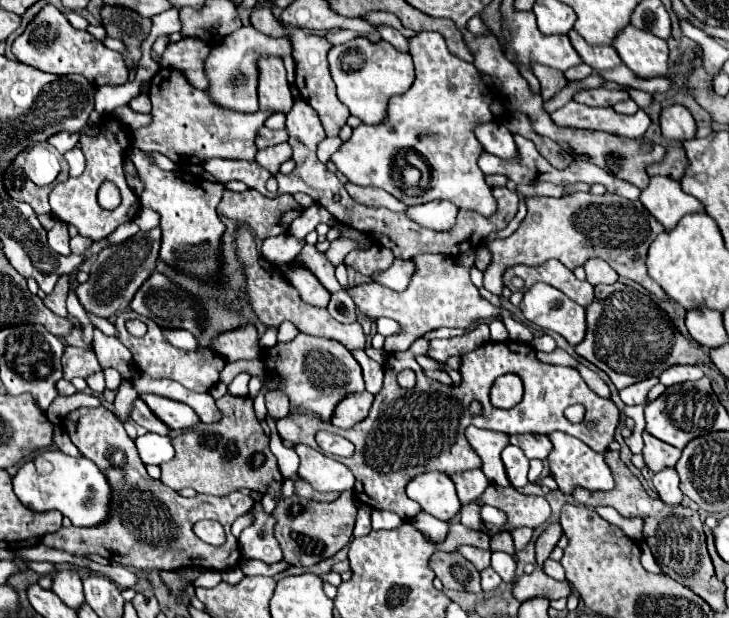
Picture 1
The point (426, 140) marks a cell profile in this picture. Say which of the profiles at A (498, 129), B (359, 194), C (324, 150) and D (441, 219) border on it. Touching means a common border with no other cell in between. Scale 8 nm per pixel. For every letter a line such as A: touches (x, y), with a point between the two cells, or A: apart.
A: touches (474, 133)
B: touches (382, 189)
C: touches (335, 151)
D: touches (436, 199)

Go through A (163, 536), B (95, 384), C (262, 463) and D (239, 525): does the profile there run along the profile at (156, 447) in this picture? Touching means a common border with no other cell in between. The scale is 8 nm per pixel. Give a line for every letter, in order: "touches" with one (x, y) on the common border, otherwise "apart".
A: touches (138, 454)
B: apart
C: touches (174, 452)
D: apart

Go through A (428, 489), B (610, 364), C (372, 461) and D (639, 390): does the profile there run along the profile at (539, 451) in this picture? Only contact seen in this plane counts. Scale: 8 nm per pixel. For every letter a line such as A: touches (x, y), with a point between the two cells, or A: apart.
A: apart
B: apart
C: touches (528, 432)
D: apart

